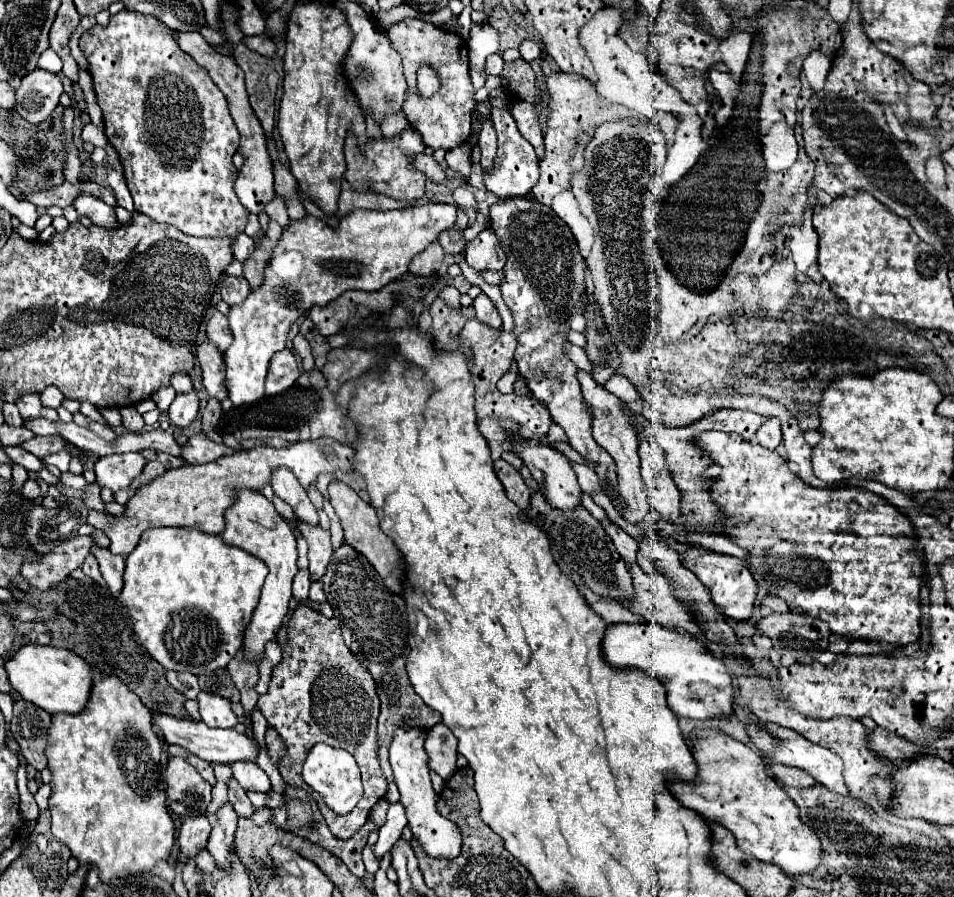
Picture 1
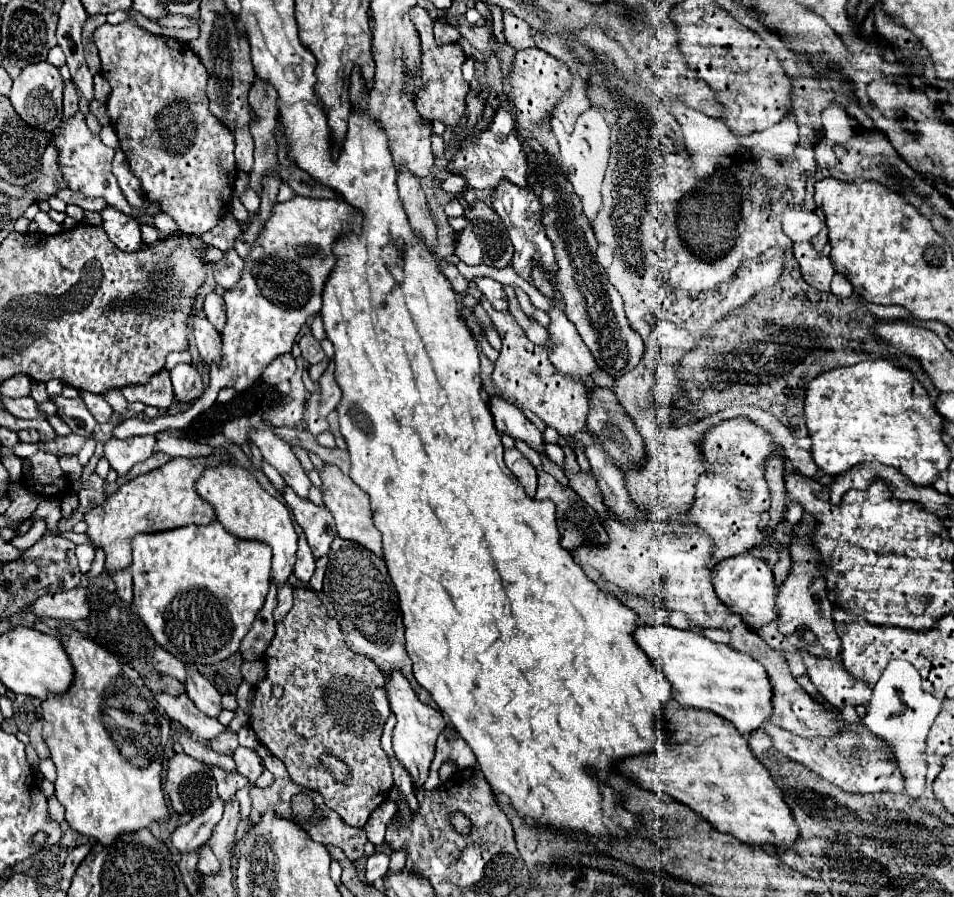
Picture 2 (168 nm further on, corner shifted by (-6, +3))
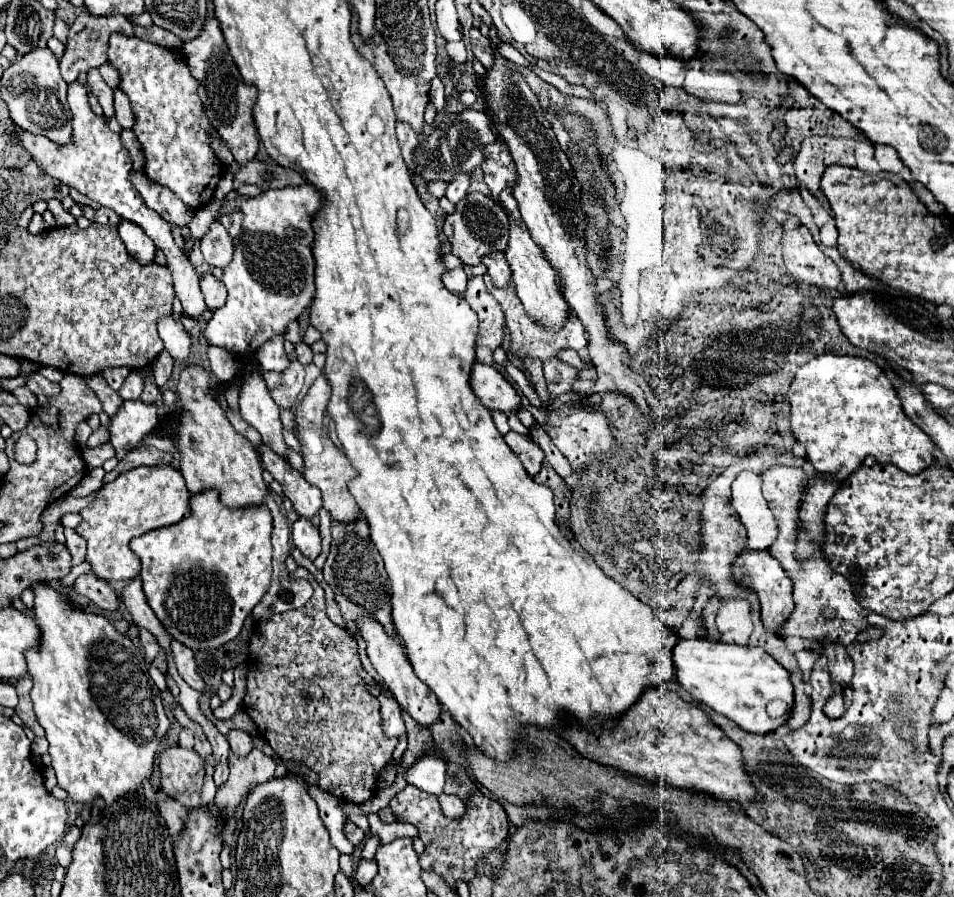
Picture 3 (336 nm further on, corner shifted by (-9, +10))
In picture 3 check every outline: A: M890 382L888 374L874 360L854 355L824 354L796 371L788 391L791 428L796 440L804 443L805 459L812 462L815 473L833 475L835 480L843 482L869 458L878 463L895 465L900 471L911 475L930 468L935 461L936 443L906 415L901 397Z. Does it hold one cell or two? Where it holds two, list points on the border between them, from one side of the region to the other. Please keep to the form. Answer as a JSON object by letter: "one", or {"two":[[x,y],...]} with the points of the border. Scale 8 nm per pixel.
{"A":"one"}

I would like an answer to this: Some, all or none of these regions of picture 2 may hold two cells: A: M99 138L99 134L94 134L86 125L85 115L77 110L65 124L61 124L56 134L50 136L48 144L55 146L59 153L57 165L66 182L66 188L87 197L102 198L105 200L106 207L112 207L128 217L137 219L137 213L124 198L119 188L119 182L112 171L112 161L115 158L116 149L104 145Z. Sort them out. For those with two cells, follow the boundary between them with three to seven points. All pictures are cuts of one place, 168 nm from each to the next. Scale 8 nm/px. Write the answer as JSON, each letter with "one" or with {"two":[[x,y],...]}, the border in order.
{"A":"one"}

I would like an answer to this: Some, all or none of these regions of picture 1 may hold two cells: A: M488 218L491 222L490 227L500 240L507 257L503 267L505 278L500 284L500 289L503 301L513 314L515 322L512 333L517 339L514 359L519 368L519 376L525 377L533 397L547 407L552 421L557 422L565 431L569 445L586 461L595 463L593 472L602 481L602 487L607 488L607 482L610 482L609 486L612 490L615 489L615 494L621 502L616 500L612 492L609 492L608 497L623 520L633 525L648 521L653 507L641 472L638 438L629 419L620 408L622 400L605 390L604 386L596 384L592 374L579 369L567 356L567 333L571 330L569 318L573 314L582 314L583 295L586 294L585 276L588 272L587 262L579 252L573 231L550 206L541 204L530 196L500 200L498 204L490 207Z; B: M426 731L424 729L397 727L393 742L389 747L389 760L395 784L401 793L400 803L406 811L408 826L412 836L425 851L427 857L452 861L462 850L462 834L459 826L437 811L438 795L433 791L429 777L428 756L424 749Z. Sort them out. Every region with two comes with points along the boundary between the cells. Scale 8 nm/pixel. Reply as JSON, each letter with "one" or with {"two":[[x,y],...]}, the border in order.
{"A":{"two":[[579,369],[576,377],[592,415],[591,435],[610,455],[615,467],[612,487]]},"B":"one"}

